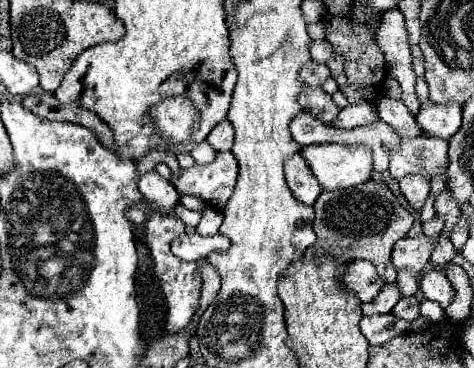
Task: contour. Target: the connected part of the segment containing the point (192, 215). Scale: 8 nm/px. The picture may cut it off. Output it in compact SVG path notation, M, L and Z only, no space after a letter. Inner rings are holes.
M176 205L174 209L170 209L170 211L164 211L164 213L176 213L186 225L192 225L192 227L196 227L198 223L200 223L200 219L202 219L202 213L198 213L198 211L190 211L190 209L186 209L184 205Z

